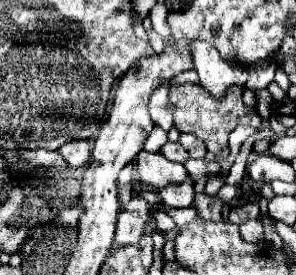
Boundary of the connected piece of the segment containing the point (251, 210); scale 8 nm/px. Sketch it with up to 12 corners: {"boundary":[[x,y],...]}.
{"boundary":[[256,202],[234,206],[228,222],[244,224],[250,218],[258,218]]}

